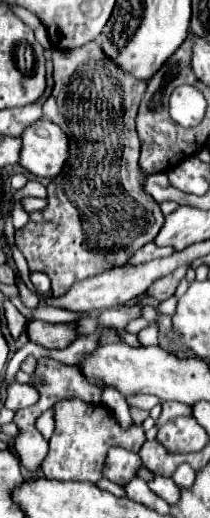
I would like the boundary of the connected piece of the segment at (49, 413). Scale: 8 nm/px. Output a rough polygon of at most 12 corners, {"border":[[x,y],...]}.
{"border":[[53,409],[37,419],[39,433],[49,441],[55,429]]}

